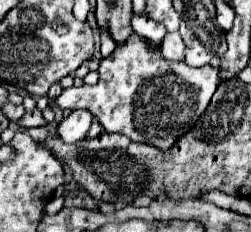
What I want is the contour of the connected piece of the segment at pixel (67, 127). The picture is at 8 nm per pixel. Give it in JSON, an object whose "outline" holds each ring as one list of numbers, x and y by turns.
{"outline":[[74,110,58,124,58,136,64,142,68,142,68,144,80,142,80,140,86,138,86,134,88,134,88,130,92,126,92,120,94,120,92,112,88,112,88,110]]}

